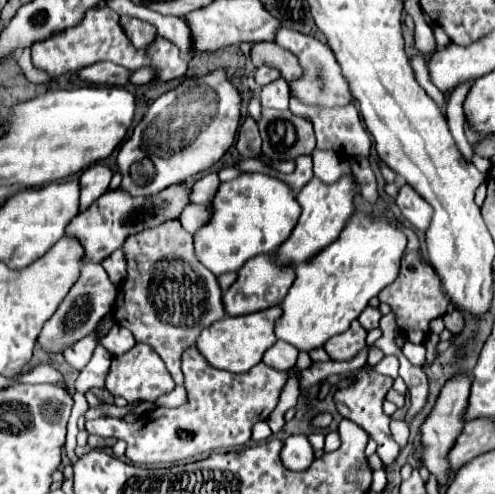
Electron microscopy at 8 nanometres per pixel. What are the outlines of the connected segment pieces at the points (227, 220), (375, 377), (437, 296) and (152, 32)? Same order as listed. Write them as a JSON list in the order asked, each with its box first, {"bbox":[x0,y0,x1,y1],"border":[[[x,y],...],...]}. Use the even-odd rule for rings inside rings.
[{"bbox":[194,173,300,275],"border":[[[242,173],[222,183],[212,205],[212,219],[194,235],[194,247],[198,261],[214,275],[238,271],[248,259],[276,251],[290,237],[300,217],[300,203],[292,187],[262,173]]]},{"bbox":[336,365,400,467],"border":[[[370,365],[362,367],[356,375],[354,375],[354,381],[344,387],[344,389],[338,389],[336,391],[336,409],[338,413],[344,417],[344,419],[350,419],[354,421],[356,425],[360,425],[364,431],[368,431],[370,439],[374,439],[378,443],[378,457],[382,459],[384,467],[390,467],[396,459],[398,459],[398,453],[400,453],[400,447],[398,443],[392,439],[392,433],[390,433],[390,417],[384,415],[382,411],[382,403],[384,403],[384,397],[388,393],[388,389],[392,387],[394,379],[392,377],[386,377],[386,375],[380,375],[376,373]]]},{"bbox":[378,229,448,343],"border":[[[404,229],[408,235],[408,247],[404,251],[402,257],[402,267],[398,273],[398,279],[388,285],[378,299],[382,303],[388,303],[392,307],[392,313],[396,315],[396,325],[400,329],[400,333],[410,341],[410,343],[424,343],[428,337],[428,325],[432,319],[442,317],[446,313],[448,307],[448,299],[442,293],[442,285],[440,285],[440,277],[436,275],[436,271],[422,259],[422,251],[420,251],[420,241],[416,237],[414,229]]]},{"bbox":[120,17,158,49],"border":[[[120,17],[120,23],[122,23],[122,29],[126,31],[126,35],[130,35],[130,41],[138,47],[138,49],[144,49],[144,47],[150,47],[152,39],[158,37],[156,33],[156,27],[146,23],[146,21],[140,21],[136,17]]]}]

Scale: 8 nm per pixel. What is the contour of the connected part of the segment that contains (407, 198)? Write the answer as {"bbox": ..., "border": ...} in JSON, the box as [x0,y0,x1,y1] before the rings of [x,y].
{"bbox":[396,185,432,231],"border":[[[402,185],[398,195],[396,195],[396,205],[402,211],[402,215],[418,229],[424,231],[430,225],[430,217],[432,217],[432,207],[430,203],[420,197],[410,185]]]}

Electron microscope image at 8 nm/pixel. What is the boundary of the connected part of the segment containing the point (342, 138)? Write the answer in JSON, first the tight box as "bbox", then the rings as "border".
{"bbox":[290,97,372,155],"border":[[[290,97],[290,111],[294,115],[300,115],[312,121],[316,139],[318,139],[318,145],[316,145],[318,149],[332,149],[336,153],[346,153],[346,155],[368,155],[372,141],[370,141],[366,127],[360,121],[358,109],[352,103],[344,107],[334,107],[334,109],[320,109],[320,107],[300,103],[296,97]]]}

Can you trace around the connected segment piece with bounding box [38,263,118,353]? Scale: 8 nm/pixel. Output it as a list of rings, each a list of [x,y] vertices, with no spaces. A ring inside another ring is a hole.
[[[86,263],[82,267],[82,273],[80,273],[80,279],[76,281],[76,285],[70,289],[66,299],[60,303],[56,313],[50,317],[50,321],[44,325],[44,329],[42,329],[40,337],[38,337],[40,347],[44,351],[48,351],[48,353],[62,353],[72,343],[78,343],[80,339],[84,339],[84,335],[90,335],[96,329],[98,321],[106,313],[112,311],[116,291],[118,291],[118,287],[108,279],[102,265]]]

